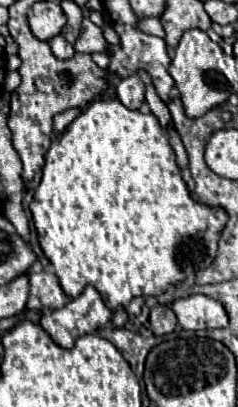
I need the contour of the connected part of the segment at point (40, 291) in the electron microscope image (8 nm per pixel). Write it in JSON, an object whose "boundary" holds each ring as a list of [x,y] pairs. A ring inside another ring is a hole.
{"boundary":[[[39,272],[39,274],[29,274],[29,300],[27,308],[29,310],[39,310],[43,306],[47,308],[63,308],[67,304],[67,294],[59,286],[59,278],[55,274]]]}

